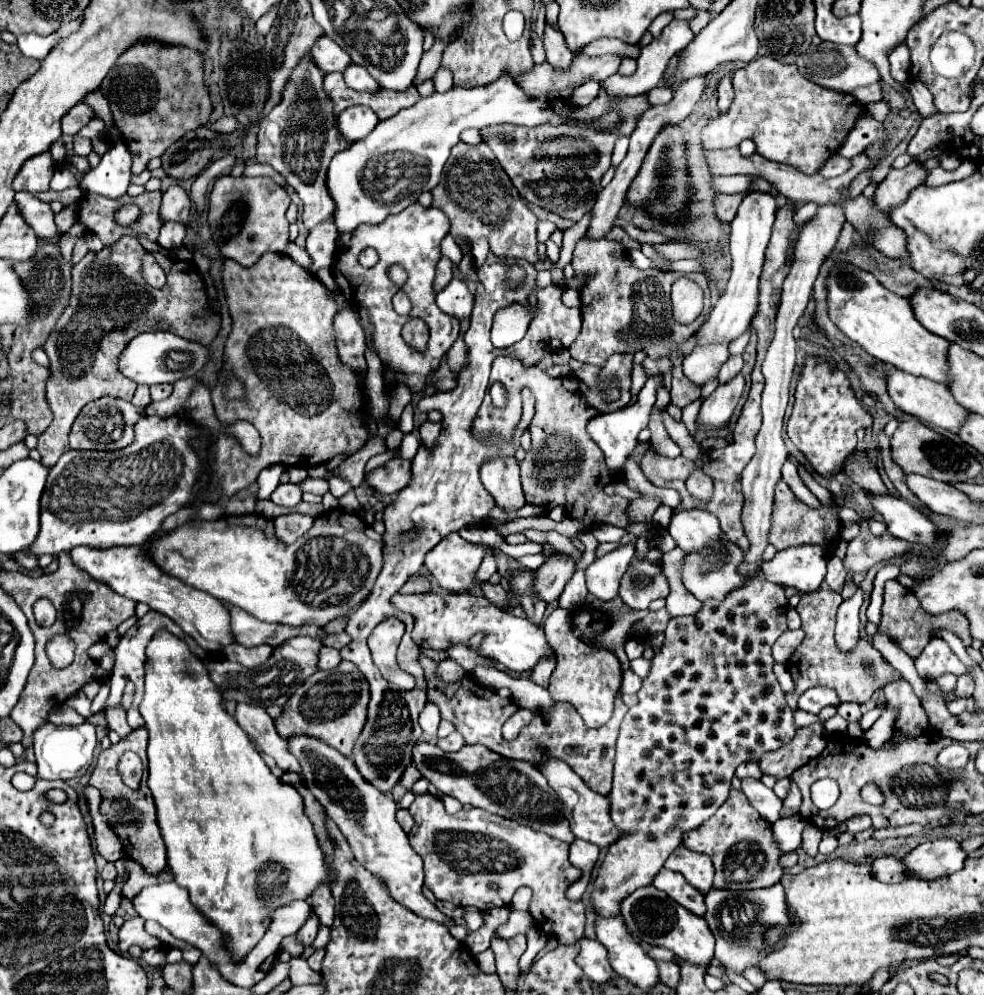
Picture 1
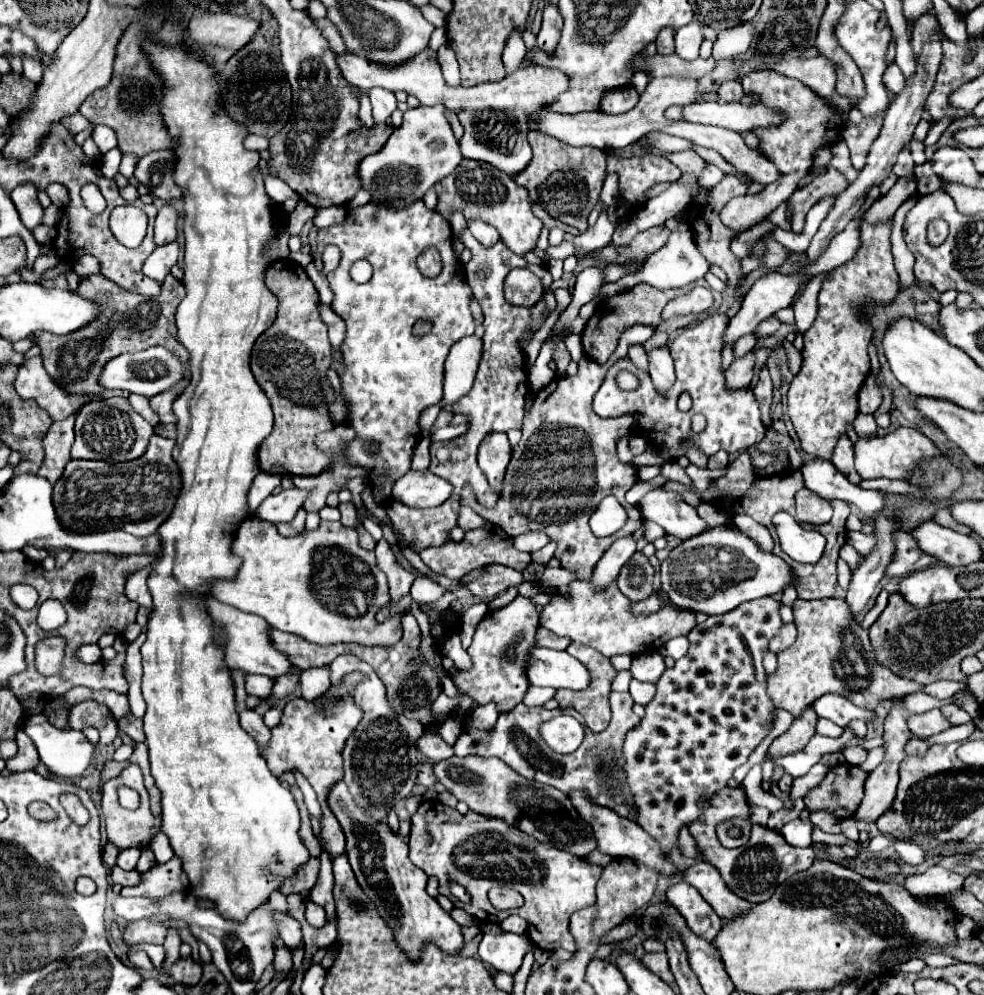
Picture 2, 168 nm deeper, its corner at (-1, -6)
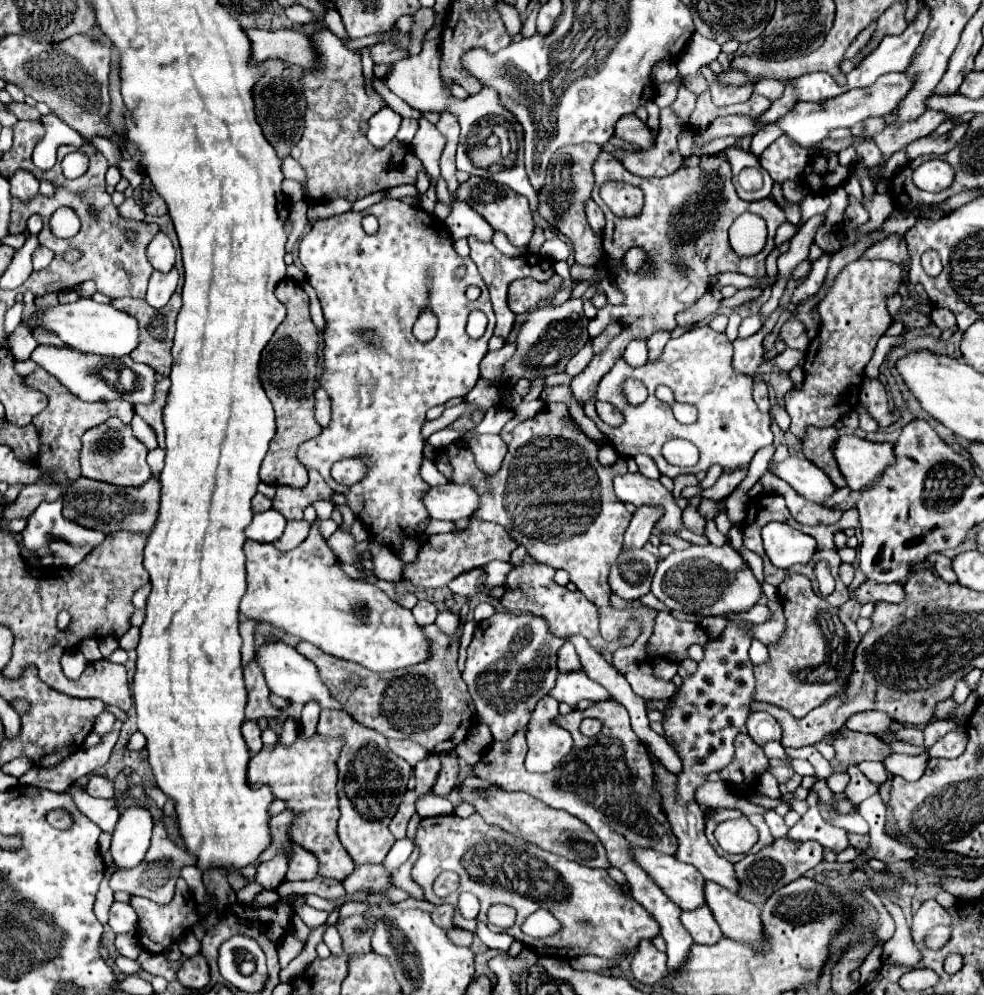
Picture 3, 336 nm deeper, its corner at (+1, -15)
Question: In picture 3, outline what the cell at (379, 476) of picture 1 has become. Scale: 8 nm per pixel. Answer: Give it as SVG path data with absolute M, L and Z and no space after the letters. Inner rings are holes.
M443 484L429 488L421 502L429 512L429 518L435 520L451 520L457 522L461 518L469 518L473 510L479 506L479 496L469 484Z

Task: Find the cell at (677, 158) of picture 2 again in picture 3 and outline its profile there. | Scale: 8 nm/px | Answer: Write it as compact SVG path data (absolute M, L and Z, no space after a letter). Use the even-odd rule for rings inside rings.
M663 108L659 114L657 144L649 152L621 152L615 154L629 172L637 176L669 176L683 166L683 156L677 148L679 122L673 110Z

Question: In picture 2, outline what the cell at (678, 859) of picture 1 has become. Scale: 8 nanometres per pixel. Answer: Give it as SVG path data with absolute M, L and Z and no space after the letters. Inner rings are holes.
M695 863L685 871L683 879L693 885L703 895L703 899L707 899L707 903L721 919L733 919L751 907L751 903L739 899L727 887L723 877L711 863Z

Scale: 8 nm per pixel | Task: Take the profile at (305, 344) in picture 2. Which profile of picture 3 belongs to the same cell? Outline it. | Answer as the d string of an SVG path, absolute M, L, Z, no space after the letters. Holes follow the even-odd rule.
M285 278L277 284L275 296L287 308L285 320L275 330L273 338L261 352L259 378L261 384L273 402L277 416L277 434L269 444L269 452L261 464L261 480L265 484L285 484L293 488L301 488L307 484L307 470L297 460L297 448L305 440L315 438L323 428L315 420L315 404L313 396L317 390L317 348L319 348L319 332L309 318L309 296L307 292L291 278Z

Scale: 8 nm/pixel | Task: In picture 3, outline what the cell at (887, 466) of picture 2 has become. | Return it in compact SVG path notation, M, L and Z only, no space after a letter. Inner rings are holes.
M843 434L837 438L837 464L841 466L841 474L847 480L851 490L865 490L875 484L887 466L895 464L893 444L875 444L853 434Z

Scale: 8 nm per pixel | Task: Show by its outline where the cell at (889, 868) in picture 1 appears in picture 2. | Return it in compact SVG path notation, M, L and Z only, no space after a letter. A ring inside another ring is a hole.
M933 865L929 867L925 873L921 875L911 875L905 879L905 889L911 895L929 895L929 897L939 897L943 893L949 891L957 891L963 887L963 877L947 871L941 865Z

